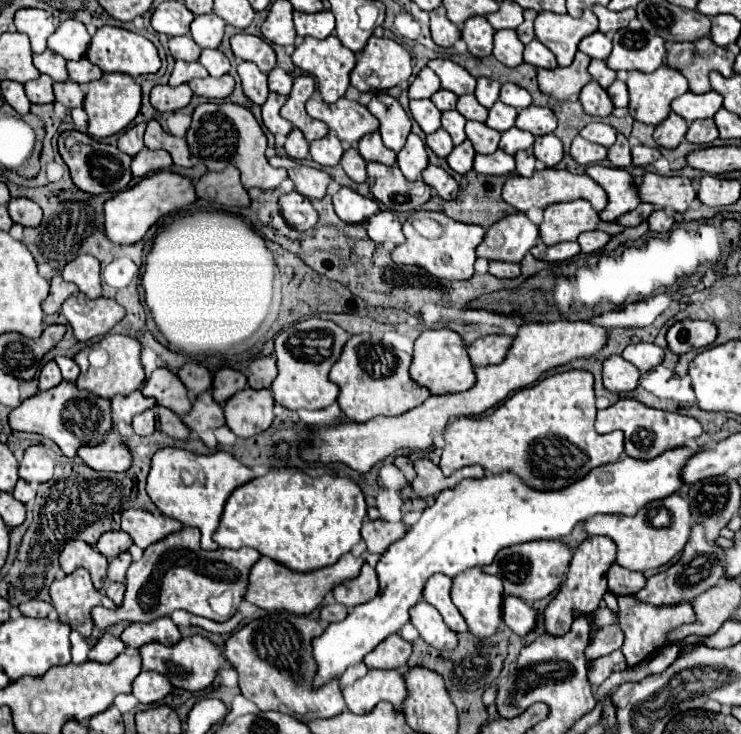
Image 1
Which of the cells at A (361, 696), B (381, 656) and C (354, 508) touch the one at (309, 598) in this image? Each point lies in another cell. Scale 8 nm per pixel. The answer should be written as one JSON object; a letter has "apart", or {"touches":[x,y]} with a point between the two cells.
{"A":"apart","B":"apart","C":{"touches":[302,571]}}

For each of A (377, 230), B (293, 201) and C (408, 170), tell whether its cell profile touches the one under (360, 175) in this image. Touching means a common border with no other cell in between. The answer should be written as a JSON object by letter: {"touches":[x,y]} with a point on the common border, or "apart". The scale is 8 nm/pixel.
{"A":"apart","B":"apart","C":"apart"}

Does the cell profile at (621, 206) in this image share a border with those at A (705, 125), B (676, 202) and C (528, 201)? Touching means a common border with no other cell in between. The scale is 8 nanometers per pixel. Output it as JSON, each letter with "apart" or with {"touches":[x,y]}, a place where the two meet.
{"A":"apart","B":{"touches":[638,195]},"C":{"touches":[602,188]}}

